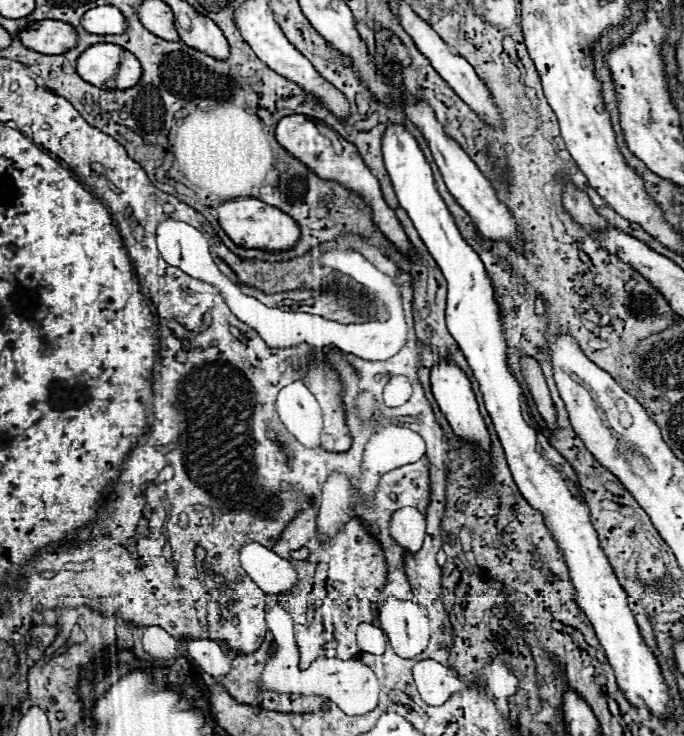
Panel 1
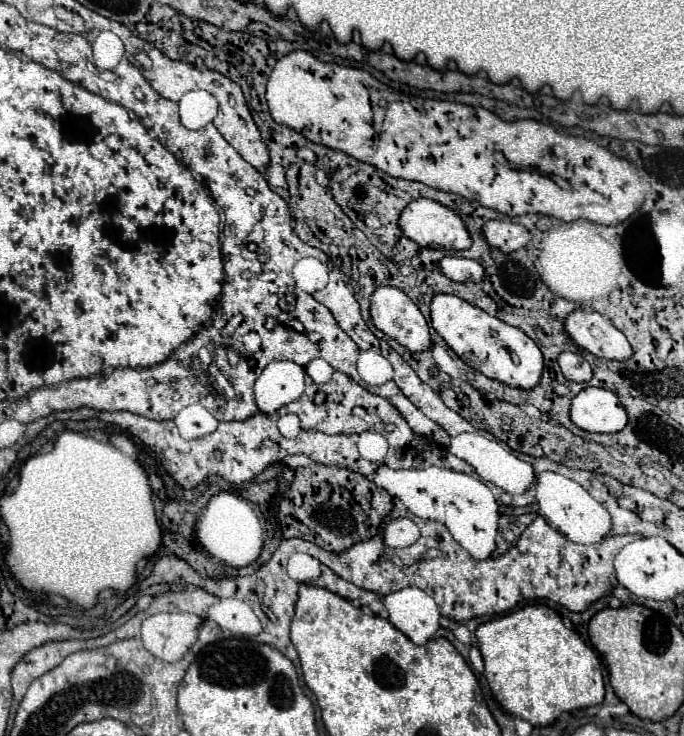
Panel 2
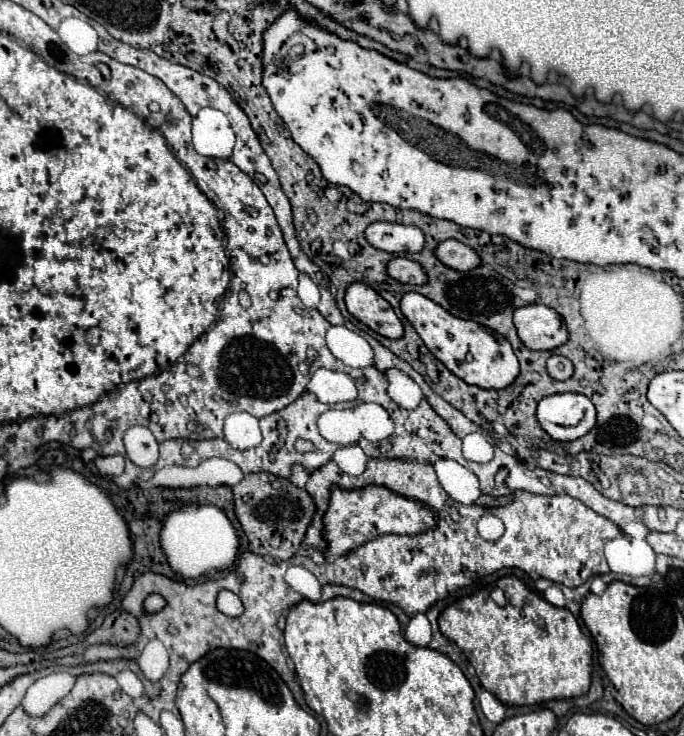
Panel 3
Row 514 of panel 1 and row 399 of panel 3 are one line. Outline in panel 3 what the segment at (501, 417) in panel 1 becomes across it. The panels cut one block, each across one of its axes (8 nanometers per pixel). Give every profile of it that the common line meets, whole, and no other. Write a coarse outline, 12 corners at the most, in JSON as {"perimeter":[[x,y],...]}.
{"perimeter":[[584,394],[538,404],[540,426],[560,442],[588,434],[596,408]]}

